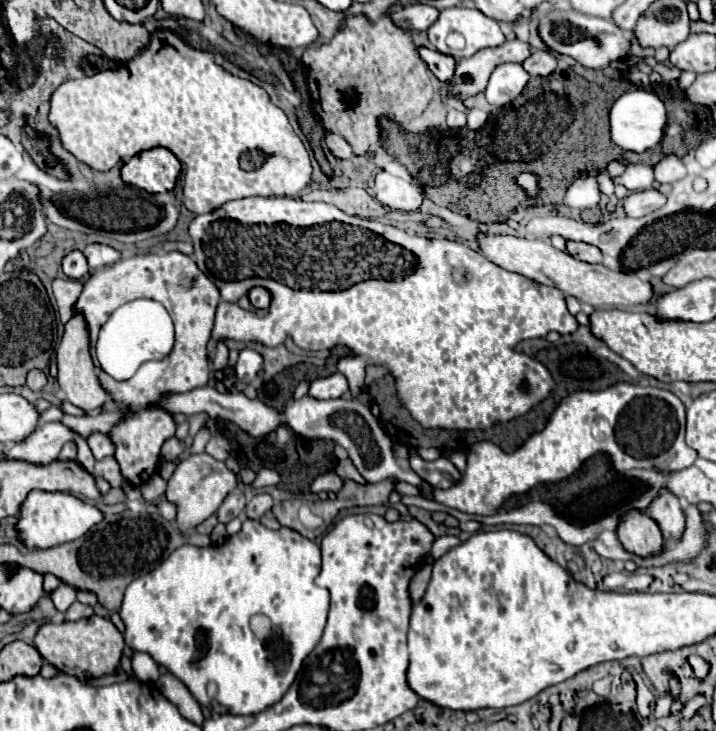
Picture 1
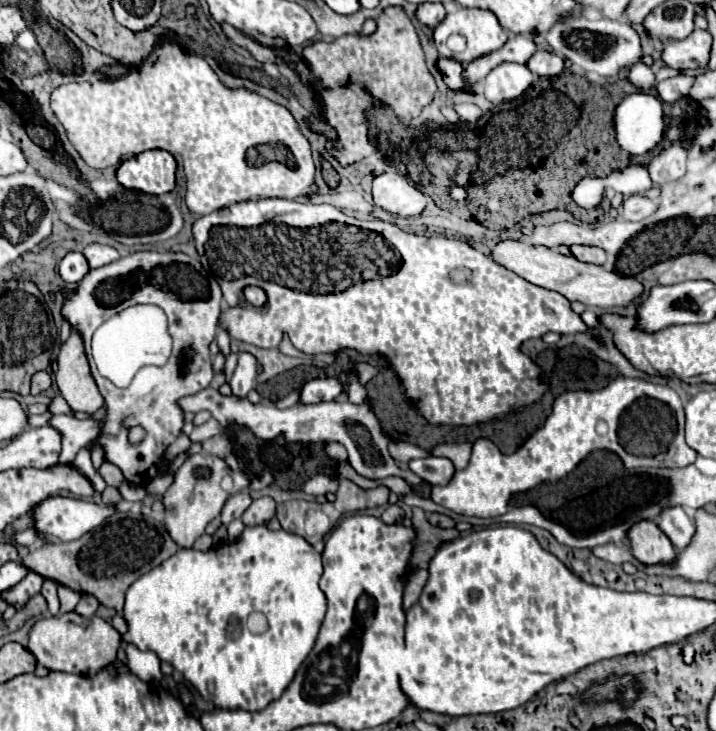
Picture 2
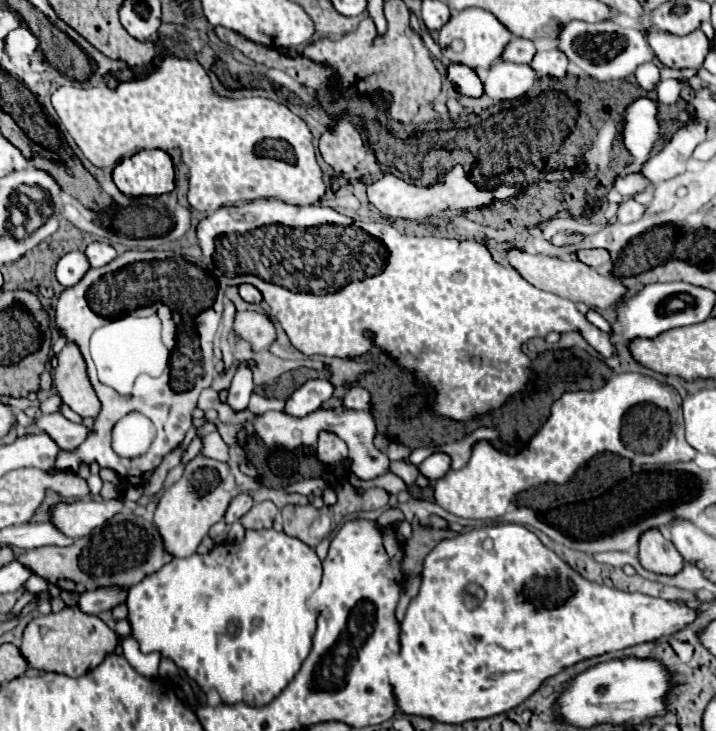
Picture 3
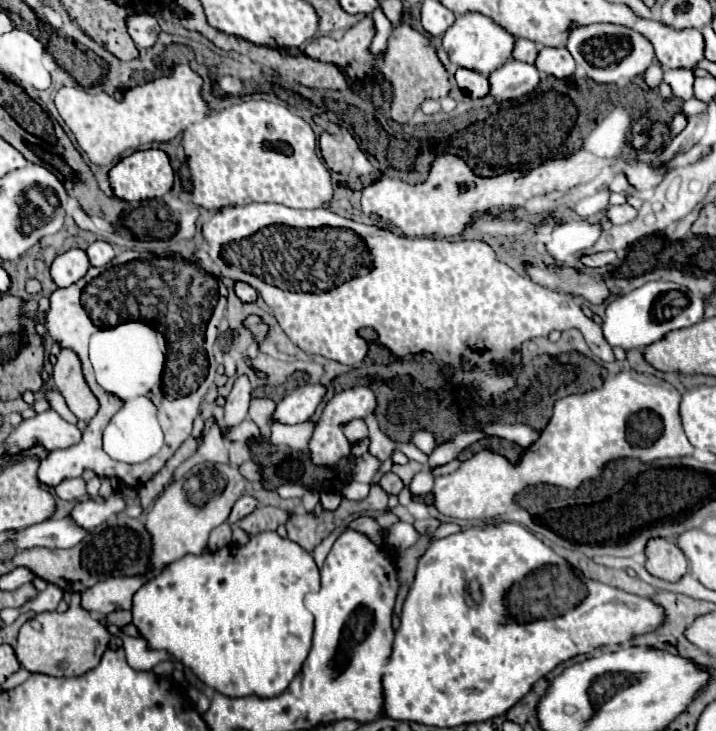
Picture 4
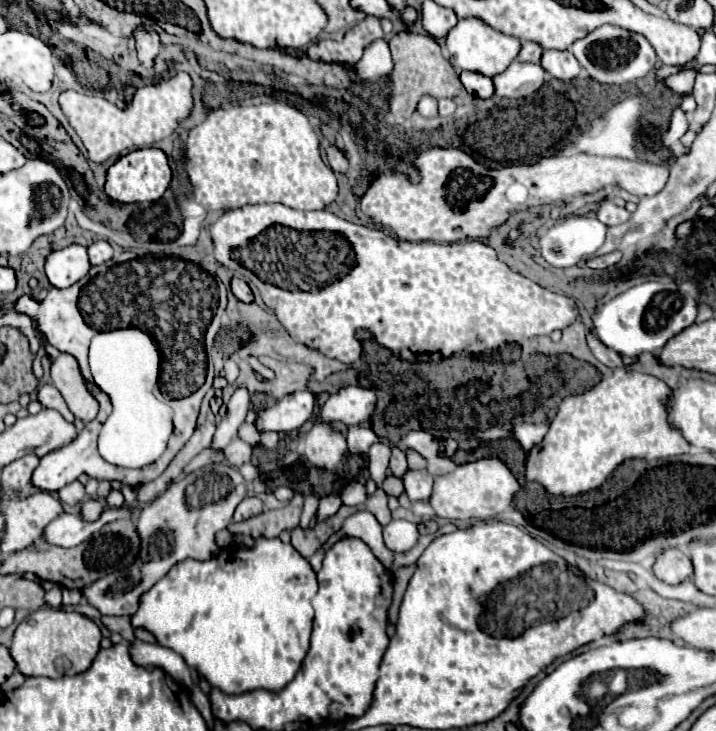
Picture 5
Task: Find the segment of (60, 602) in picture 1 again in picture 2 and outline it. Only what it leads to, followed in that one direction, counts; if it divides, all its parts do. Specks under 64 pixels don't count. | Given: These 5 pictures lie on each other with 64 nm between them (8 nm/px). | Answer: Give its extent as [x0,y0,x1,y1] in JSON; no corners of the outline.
[57,585,81,614]

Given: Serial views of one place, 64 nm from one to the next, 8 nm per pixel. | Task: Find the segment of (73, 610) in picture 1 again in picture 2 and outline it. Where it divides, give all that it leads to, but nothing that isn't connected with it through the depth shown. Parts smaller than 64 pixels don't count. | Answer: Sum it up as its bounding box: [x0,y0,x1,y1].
[76,594,100,616]

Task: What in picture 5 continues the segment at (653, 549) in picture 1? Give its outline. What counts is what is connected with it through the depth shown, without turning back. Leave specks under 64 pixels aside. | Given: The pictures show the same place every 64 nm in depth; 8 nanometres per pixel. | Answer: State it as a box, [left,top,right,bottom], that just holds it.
[654,548,692,584]

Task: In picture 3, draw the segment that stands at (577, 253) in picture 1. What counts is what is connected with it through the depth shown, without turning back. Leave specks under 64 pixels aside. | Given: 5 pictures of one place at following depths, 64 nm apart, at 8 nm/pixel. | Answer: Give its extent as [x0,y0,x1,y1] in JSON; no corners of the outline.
[576,248,610,268]

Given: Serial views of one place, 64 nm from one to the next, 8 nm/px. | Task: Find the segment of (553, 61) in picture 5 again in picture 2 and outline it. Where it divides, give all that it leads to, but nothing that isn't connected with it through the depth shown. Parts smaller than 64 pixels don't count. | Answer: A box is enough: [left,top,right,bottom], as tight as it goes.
[528,50,564,76]

